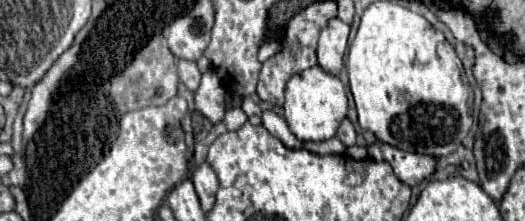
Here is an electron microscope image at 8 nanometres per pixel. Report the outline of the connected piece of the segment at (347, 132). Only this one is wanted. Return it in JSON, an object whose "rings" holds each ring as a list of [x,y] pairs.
{"rings":[[[348,119],[342,121],[342,125],[340,125],[340,129],[338,129],[338,139],[340,139],[346,147],[356,145],[356,131],[354,131],[354,127],[352,127],[352,123],[350,123]]]}

